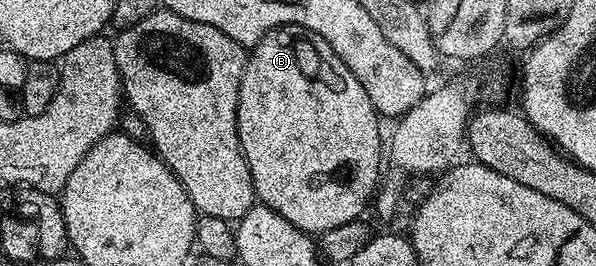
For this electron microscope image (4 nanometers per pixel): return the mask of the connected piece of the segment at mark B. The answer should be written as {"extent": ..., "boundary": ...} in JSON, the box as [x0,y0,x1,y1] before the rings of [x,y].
{"extent":[236,25,382,235],"boundary":[[[281,25],[279,29],[271,29],[269,33],[256,45],[251,46],[244,62],[244,74],[240,84],[240,94],[238,95],[238,111],[236,112],[236,126],[240,136],[240,146],[244,152],[246,163],[250,167],[252,176],[252,187],[261,205],[269,205],[282,219],[294,223],[303,233],[309,235],[319,235],[330,231],[334,227],[342,227],[342,223],[350,223],[361,216],[360,212],[364,208],[369,208],[374,194],[382,181],[382,141],[380,145],[380,124],[381,118],[378,116],[374,103],[370,103],[370,95],[366,95],[366,87],[358,83],[354,77],[354,71],[338,59],[334,47],[322,39],[322,35],[314,35],[307,29],[297,25]]]}

